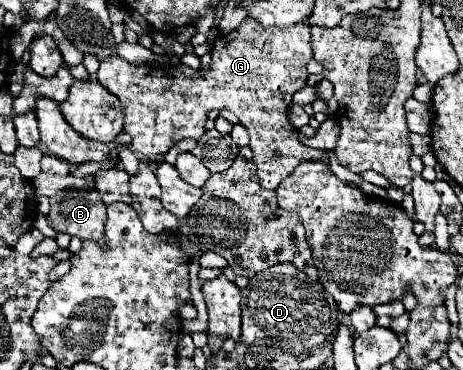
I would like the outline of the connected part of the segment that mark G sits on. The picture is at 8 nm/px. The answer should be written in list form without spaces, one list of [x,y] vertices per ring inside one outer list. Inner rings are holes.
[[[246,18],[236,30],[214,40],[208,72],[196,72],[188,66],[136,66],[120,56],[110,56],[100,64],[96,78],[122,102],[126,118],[124,132],[132,136],[132,148],[148,158],[166,154],[182,138],[198,140],[204,134],[206,114],[210,110],[228,108],[250,134],[260,186],[276,190],[302,162],[320,160],[330,166],[326,158],[328,150],[302,144],[298,138],[300,132],[290,124],[286,112],[292,94],[306,86],[306,64],[312,56],[312,34],[308,24],[298,22],[288,28],[264,28],[252,18]]]

